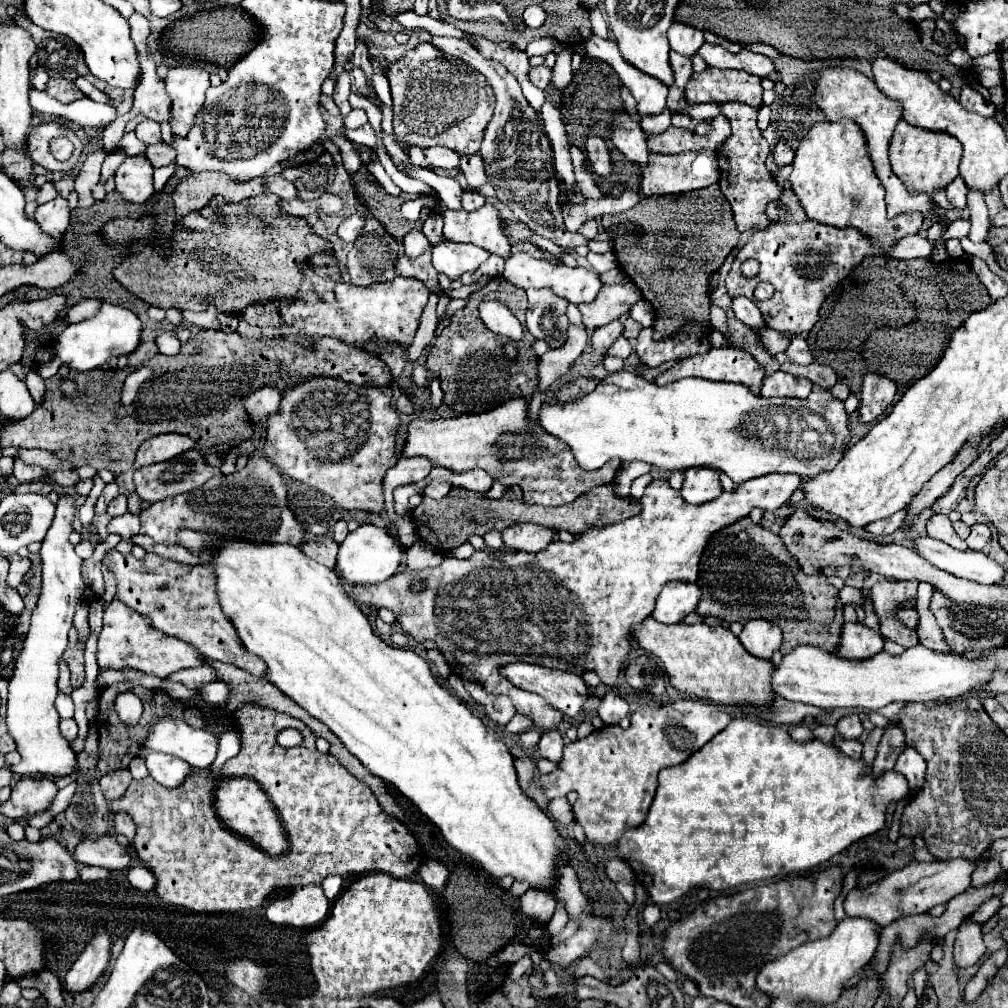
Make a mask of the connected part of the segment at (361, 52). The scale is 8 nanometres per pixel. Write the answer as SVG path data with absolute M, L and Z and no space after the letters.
M359 38L356 42L356 48L354 51L354 58L352 65L345 64L345 70L349 71L353 69L353 66L363 68L363 72L367 74L367 78L373 74L373 68L371 68L371 60L369 60L369 48L367 48L367 38Z

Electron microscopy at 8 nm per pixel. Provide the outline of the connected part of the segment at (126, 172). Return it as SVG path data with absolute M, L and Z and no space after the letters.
M145 154L125 158L123 164L115 170L113 178L115 178L117 192L129 202L143 204L155 192L153 190L153 166L145 158Z

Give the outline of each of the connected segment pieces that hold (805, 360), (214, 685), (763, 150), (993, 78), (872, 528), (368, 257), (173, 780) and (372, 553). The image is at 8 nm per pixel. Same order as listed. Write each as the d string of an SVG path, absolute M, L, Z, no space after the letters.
M793 338L785 354L787 354L787 358L789 358L791 362L797 362L797 364L811 364L811 362L813 362L813 356L811 356L811 352L809 352L807 342L801 340L801 338Z
M209 682L209 684L201 686L201 688L195 688L195 692L199 692L205 702L217 704L217 706L223 706L227 702L227 698L229 698L229 694L227 694L229 688L223 682Z
M725 102L721 104L721 114L731 122L731 136L717 150L717 162L721 172L719 188L729 200L739 232L767 228L771 220L767 218L765 208L769 202L777 202L781 198L781 188L777 186L773 174L765 166L771 148L757 128L757 110L741 102Z
M983 68L983 70L979 72L979 82L981 82L985 88L995 88L995 86L999 86L999 70Z
M899 510L899 512L893 514L891 518L885 518L885 520L879 520L879 522L873 522L873 524L865 526L865 530L867 530L873 538L893 534L893 532L901 526L901 522L903 522L903 518L905 518L905 512L907 512L907 510Z
M357 200L357 214L365 220L365 228L361 236L355 240L353 250L347 256L347 270L351 276L351 282L355 286L371 286L375 282L387 282L395 278L395 258L399 256L399 244L397 240L385 232L385 228L367 212L367 208Z
M151 752L145 758L145 764L149 768L151 778L163 784L165 788L179 788L193 772L193 766L189 766L185 760L161 752Z
M361 524L357 530L349 532L345 542L339 546L337 572L349 584L377 584L391 578L399 570L403 550L405 546L393 532L377 528L373 524Z

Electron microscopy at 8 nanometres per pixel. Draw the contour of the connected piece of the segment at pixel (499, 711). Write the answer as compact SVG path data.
M483 692L483 694L477 698L477 702L485 708L485 714L487 714L495 724L507 724L507 722L515 716L515 708L513 708L513 702L509 700L509 696Z

